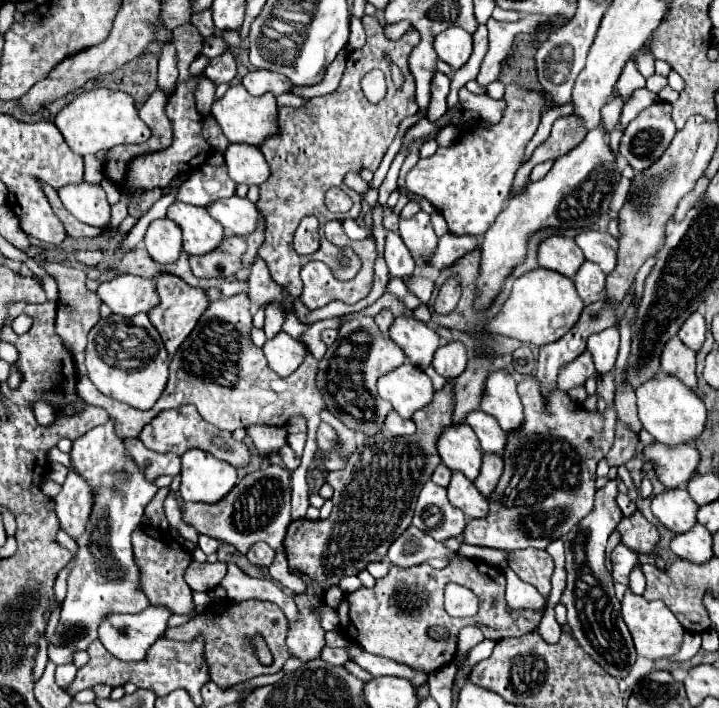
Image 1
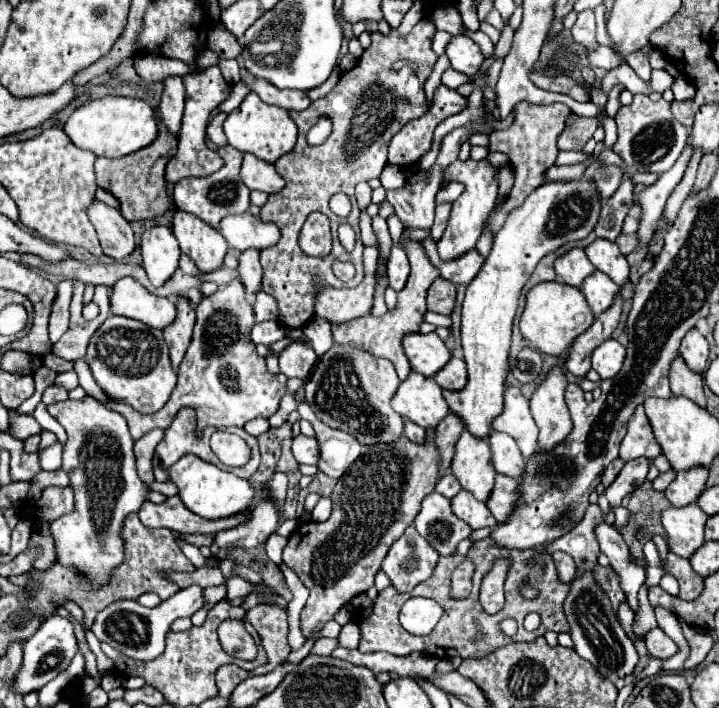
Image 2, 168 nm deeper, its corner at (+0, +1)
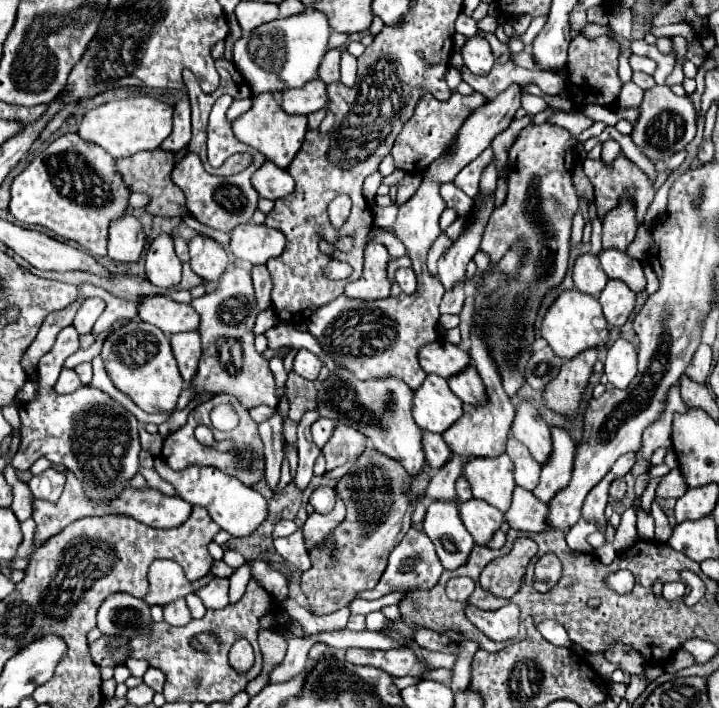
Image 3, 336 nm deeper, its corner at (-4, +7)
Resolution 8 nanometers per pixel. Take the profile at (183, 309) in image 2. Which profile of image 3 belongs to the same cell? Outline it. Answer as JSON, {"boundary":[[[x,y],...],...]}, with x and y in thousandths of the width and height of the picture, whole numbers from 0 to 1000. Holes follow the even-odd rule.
{"boundary":[[[274,468],[260,470],[243,470],[238,473],[238,493],[243,499],[243,507],[249,513],[252,532],[257,541],[263,541],[274,524],[274,510],[280,504],[280,482]]]}

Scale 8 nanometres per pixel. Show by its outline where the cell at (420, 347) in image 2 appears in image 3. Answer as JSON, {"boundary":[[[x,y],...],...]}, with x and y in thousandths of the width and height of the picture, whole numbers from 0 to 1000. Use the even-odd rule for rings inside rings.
{"boundary":[[[608,479],[583,493],[583,513],[591,527],[605,527],[622,535],[652,516],[652,499],[619,479]]]}

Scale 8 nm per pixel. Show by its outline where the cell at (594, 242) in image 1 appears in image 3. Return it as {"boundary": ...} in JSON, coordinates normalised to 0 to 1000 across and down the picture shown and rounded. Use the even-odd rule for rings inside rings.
{"boundary":[[[850,349],[850,352],[836,352],[833,357],[833,369],[841,380],[841,386],[850,394],[864,394],[872,400],[875,408],[894,411],[897,408],[897,388],[894,388],[894,377],[886,366],[875,363],[872,357]]]}

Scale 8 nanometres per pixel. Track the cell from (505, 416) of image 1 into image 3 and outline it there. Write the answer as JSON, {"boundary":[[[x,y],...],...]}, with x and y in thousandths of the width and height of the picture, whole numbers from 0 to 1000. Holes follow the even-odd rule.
{"boundary":[[[736,566],[722,569],[716,581],[716,592],[711,597],[711,614],[739,637],[744,651],[758,654],[758,645],[764,645],[764,634],[766,634],[764,600],[750,586],[744,572],[739,572]]]}

